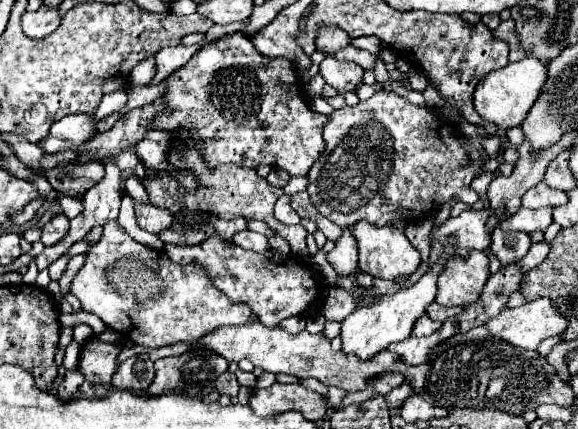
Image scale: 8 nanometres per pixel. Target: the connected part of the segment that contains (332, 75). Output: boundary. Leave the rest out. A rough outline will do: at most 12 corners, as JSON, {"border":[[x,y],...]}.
{"border":[[334,56],[320,62],[320,76],[336,90],[362,82],[356,62]]}

